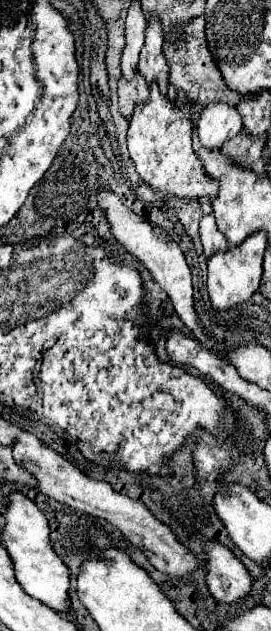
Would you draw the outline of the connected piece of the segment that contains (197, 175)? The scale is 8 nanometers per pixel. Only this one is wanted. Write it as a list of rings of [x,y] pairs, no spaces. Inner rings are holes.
[[[153,83],[151,85],[151,95],[145,103],[137,105],[135,107],[135,113],[133,113],[133,119],[129,123],[129,131],[127,131],[127,147],[129,147],[129,155],[135,163],[135,169],[139,173],[139,177],[153,189],[153,191],[167,191],[169,195],[173,197],[179,197],[179,199],[201,199],[201,197],[207,197],[207,199],[215,199],[217,191],[219,191],[219,183],[215,179],[211,179],[203,167],[201,167],[201,161],[195,157],[193,149],[191,149],[191,133],[193,133],[193,117],[197,117],[201,113],[201,107],[197,105],[189,105],[185,103],[187,107],[185,109],[177,109],[169,99],[165,99],[157,85]]]

